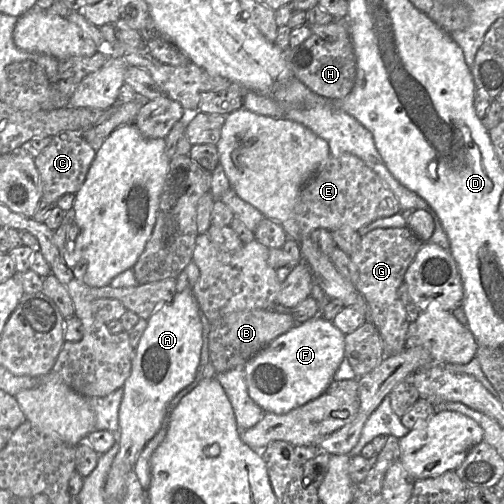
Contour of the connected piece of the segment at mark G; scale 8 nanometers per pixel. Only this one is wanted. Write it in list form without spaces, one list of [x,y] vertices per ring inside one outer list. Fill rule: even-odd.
[[[409,227],[377,228],[363,235],[359,249],[349,255],[358,272],[354,286],[370,307],[371,322],[379,330],[383,341],[384,358],[395,355],[406,347],[410,322],[397,291],[422,244],[422,240]]]

